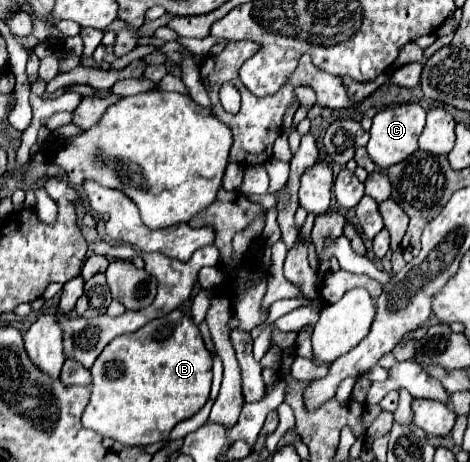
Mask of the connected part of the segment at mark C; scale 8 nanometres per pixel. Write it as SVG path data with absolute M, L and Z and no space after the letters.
M400 104L400 106L392 106L392 108L378 112L372 118L370 142L366 146L370 158L382 170L386 170L392 164L398 164L404 158L408 158L414 150L418 150L418 138L422 134L424 122L426 122L426 110L420 104Z

